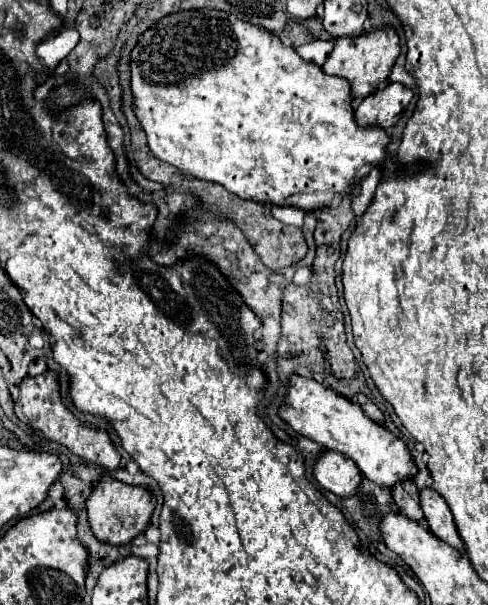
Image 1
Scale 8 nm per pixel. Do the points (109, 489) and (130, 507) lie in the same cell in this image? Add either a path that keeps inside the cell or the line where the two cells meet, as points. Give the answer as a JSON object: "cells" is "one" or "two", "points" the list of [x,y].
{"cells":"one","points":[[122,502]]}

